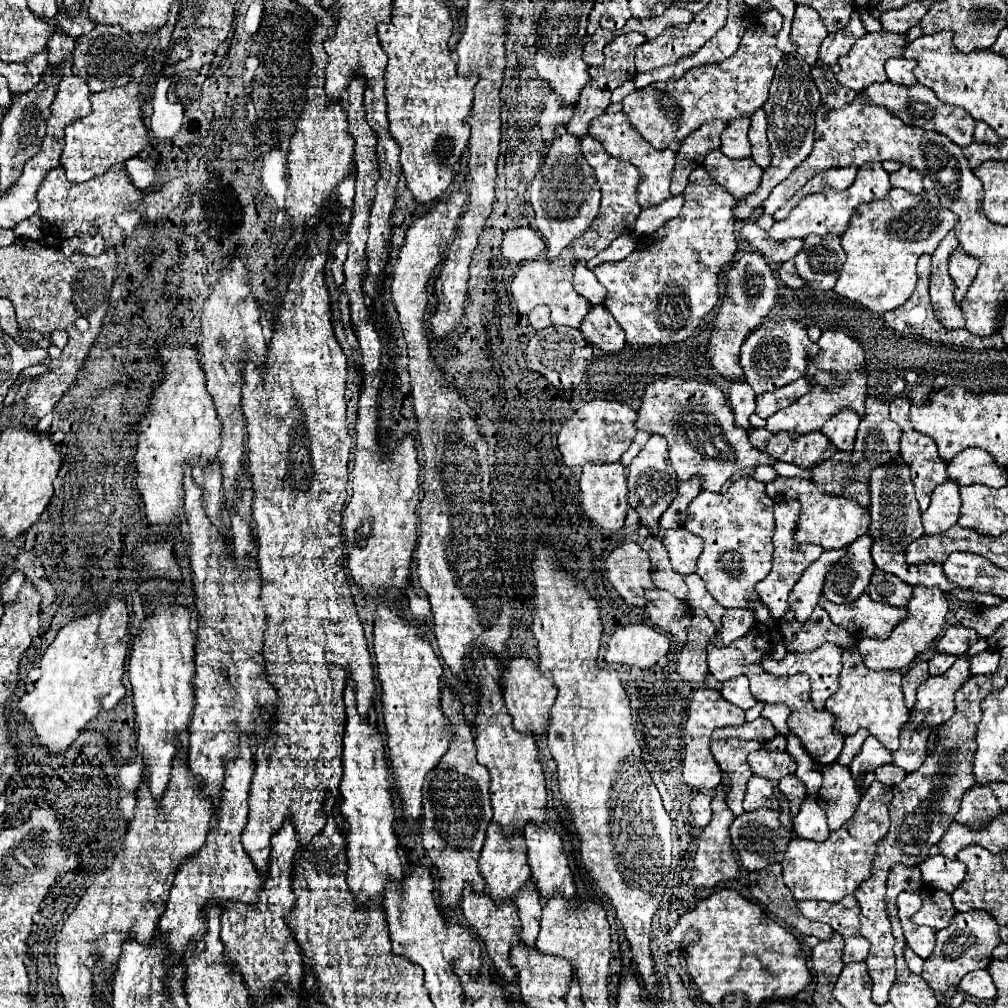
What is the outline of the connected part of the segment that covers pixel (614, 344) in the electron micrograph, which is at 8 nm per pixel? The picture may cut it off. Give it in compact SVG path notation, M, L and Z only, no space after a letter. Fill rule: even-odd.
M592 306L580 324L582 336L604 352L618 352L624 346L624 330L604 306Z

